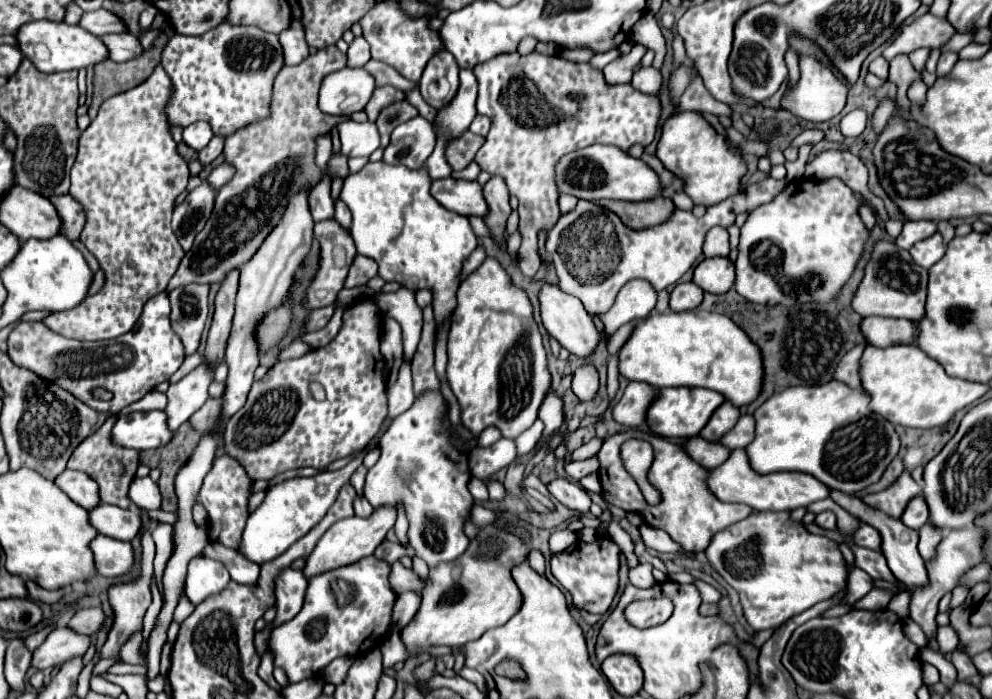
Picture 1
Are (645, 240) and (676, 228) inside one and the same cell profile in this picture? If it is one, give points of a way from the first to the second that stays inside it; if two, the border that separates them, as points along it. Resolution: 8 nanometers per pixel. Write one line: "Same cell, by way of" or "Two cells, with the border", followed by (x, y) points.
Same cell, by way of (660, 234)

